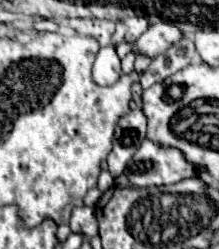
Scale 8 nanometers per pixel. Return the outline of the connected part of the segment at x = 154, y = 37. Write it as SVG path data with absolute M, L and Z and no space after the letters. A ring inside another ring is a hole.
M154 24L132 44L132 52L136 56L156 58L158 54L166 52L180 38L182 38L182 32L176 26L172 26L172 24Z

